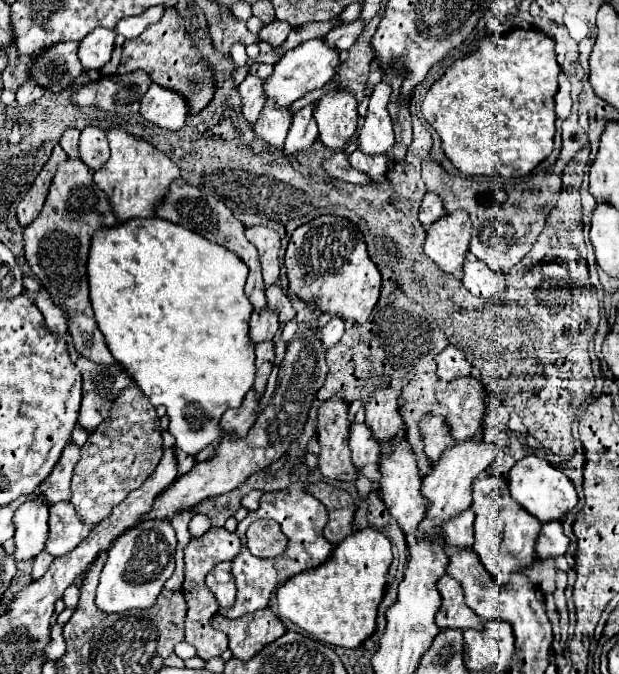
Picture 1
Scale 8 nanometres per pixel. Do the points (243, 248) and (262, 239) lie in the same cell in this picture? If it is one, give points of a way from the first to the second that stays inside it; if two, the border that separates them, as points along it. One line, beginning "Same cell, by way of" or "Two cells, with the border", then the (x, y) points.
Two cells, with the border (245, 227), (246, 238), (258, 249), (259, 252), (259, 261), (261, 264), (261, 271), (265, 289)

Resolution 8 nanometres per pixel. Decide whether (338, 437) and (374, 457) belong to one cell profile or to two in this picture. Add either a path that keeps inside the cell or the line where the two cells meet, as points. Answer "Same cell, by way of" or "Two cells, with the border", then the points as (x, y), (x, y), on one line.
Two cells, with the border (353, 421), (353, 424), (351, 425), (349, 445), (351, 450), (352, 464), (354, 464), (354, 466), (357, 468), (357, 471), (360, 472)

